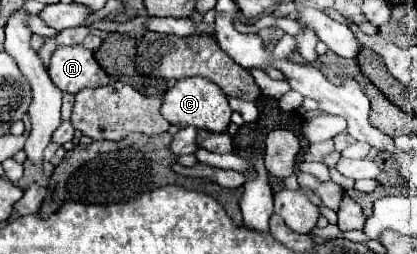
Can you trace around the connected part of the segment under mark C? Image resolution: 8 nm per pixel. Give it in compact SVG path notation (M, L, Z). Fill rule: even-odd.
M201 76L181 78L181 80L175 82L173 88L167 90L163 104L161 104L161 116L169 124L175 124L179 128L195 126L195 128L203 128L203 130L209 130L209 132L223 132L229 126L231 114L233 114L227 100L229 98L221 92L221 88L213 82L209 82L207 78L201 78Z

